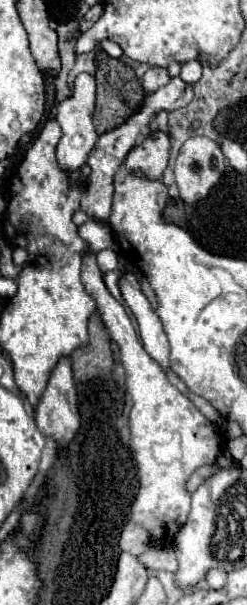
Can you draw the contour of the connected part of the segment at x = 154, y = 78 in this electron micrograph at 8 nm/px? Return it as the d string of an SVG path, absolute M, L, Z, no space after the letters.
M149 67L145 71L145 75L143 75L143 89L147 93L153 93L153 91L161 89L167 81L169 81L167 69L163 69L163 67Z

